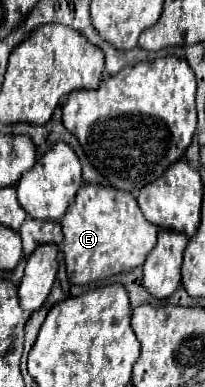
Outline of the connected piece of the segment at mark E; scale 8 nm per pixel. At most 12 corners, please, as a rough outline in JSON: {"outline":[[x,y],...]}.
{"outline":[[82,184],[60,224],[72,284],[142,266],[158,228]]}

